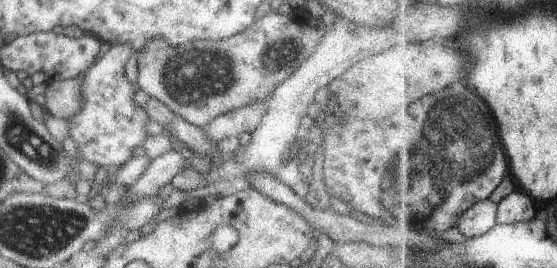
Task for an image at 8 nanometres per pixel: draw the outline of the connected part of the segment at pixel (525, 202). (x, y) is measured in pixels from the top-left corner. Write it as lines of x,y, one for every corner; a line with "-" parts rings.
519,188
500,200
497,206
498,224
526,223
536,218
538,213
530,195

